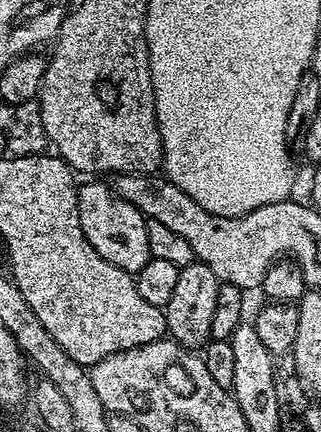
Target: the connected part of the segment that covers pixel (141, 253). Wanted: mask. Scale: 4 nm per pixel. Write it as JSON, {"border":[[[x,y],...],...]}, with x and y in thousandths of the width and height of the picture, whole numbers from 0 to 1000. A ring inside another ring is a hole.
{"border":[[[271,417],[246,431],[240,454],[240,491],[252,500],[252,537],[265,537],[265,556],[302,574],[302,593],[340,602],[340,611],[364,611],[411,639],[439,630],[452,611],[474,597],[464,583],[464,537],[458,507],[445,493],[402,463],[371,456],[343,428],[321,417]]]}

